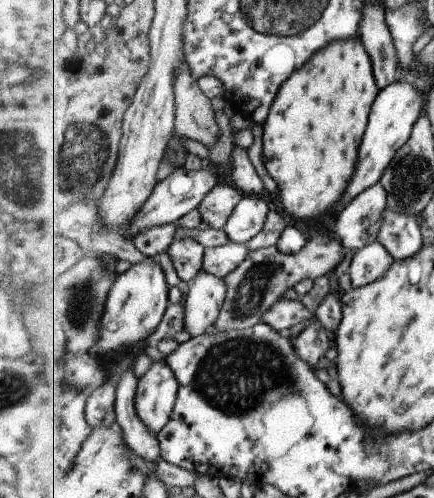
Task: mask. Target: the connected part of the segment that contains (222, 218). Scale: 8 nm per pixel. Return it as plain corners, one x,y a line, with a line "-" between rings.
219,184
205,196
205,200
199,205
199,212
203,220
214,229
224,229
229,222
231,214
239,206
239,202
245,198
235,185

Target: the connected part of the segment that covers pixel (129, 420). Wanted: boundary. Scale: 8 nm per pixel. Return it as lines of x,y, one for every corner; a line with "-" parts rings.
127,368
121,376
117,377
117,421
122,428
123,438
135,454
155,464
161,458
160,440
157,434
153,434
139,418
136,409
138,382
133,368

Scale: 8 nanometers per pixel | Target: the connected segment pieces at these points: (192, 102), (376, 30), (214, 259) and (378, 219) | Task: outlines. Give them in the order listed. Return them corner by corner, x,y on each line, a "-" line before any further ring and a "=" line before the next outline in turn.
187,62
179,68
174,91
177,134
200,142
207,149
211,148
219,136
215,110
211,106
211,99
203,94
198,78
191,74
=
365,4
363,6
363,20
359,26
358,36
366,45
374,65
375,78
379,88
387,88
397,81
400,62
397,46
387,24
386,8
=
231,241
227,246
206,248
203,270
224,279
243,264
250,250
246,244
=
381,183
354,198
336,218
337,236
343,246
359,250
377,242
387,207
388,194

